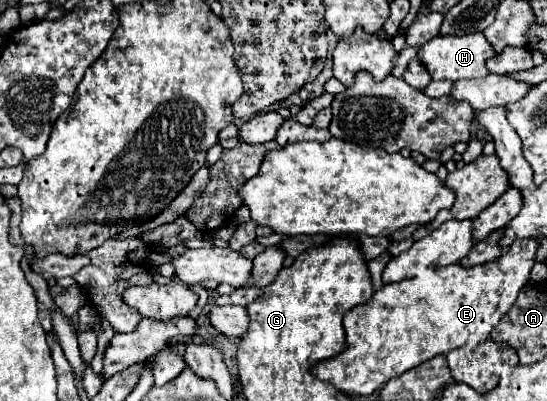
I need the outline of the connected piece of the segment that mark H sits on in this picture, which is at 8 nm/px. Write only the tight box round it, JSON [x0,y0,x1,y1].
[418,34,496,80]

